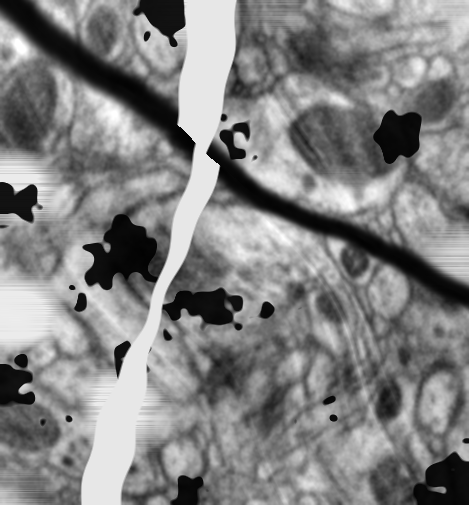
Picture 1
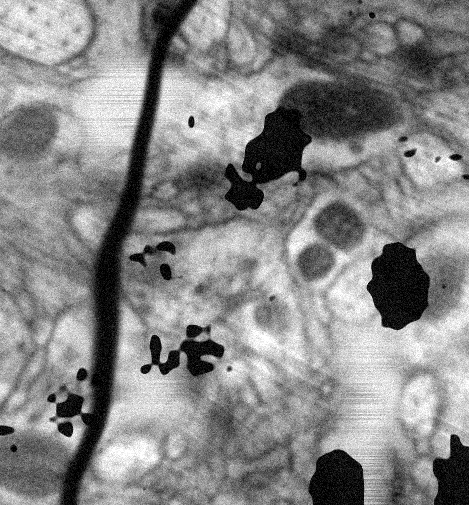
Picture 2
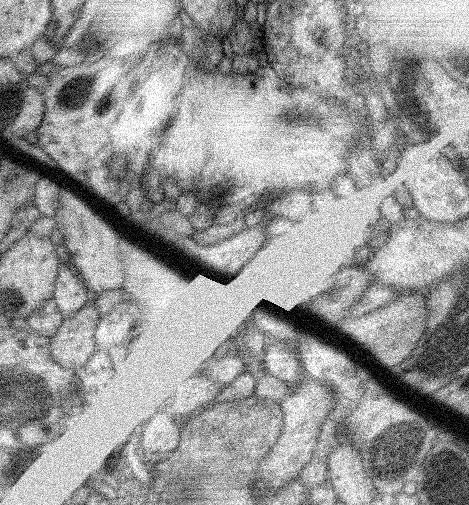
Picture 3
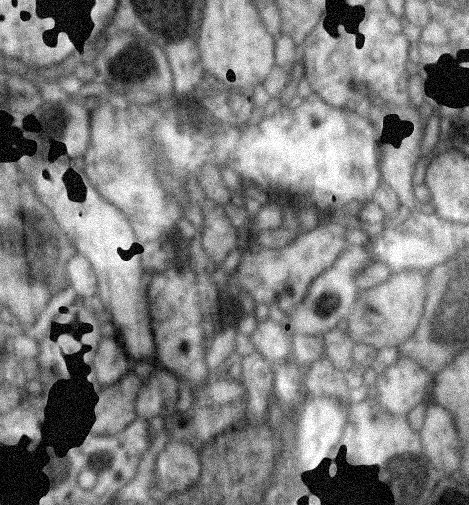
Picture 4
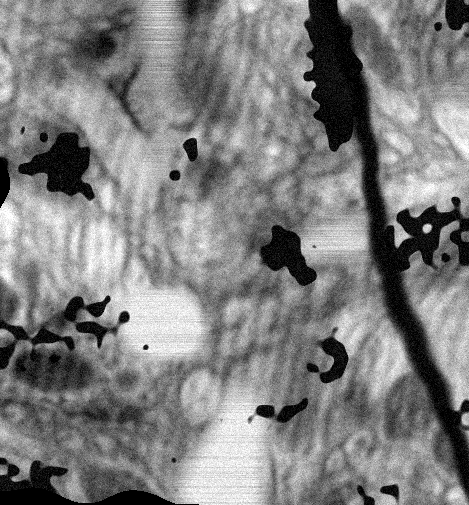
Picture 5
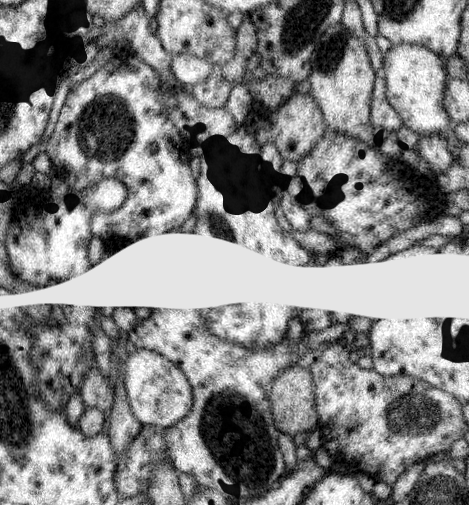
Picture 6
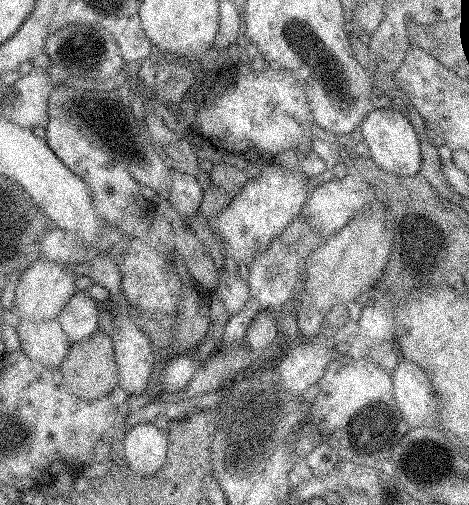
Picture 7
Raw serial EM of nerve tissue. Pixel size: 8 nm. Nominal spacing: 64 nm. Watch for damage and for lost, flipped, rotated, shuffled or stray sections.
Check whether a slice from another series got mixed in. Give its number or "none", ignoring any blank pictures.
6

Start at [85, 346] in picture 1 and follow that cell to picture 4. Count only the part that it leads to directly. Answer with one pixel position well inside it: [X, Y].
[112, 364]

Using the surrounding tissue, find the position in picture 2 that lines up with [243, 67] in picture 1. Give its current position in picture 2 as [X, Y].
[234, 48]

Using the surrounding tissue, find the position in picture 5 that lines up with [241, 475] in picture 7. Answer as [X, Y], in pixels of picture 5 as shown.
[287, 445]

